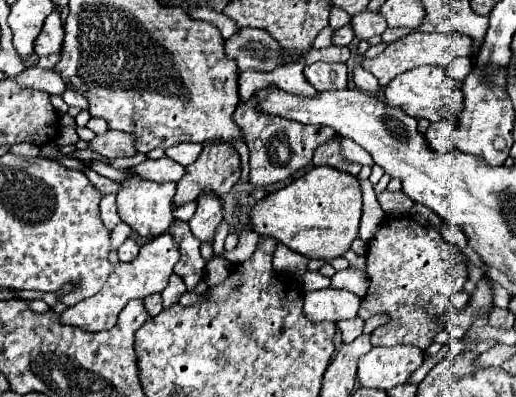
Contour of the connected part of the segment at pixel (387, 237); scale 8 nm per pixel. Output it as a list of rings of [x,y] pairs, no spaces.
[[[386,216],[382,220],[374,238],[368,242],[366,274],[368,274],[370,284],[368,284],[368,292],[362,300],[362,308],[358,310],[358,316],[362,320],[368,320],[376,314],[386,314],[390,318],[386,324],[378,326],[372,332],[372,344],[374,346],[412,344],[420,350],[426,350],[434,342],[434,336],[438,332],[442,332],[442,328],[436,328],[438,318],[450,310],[450,298],[458,290],[462,290],[466,276],[468,276],[466,264],[462,260],[456,260],[452,256],[452,250],[454,250],[454,246],[448,244],[438,230],[414,222],[410,216]]]

